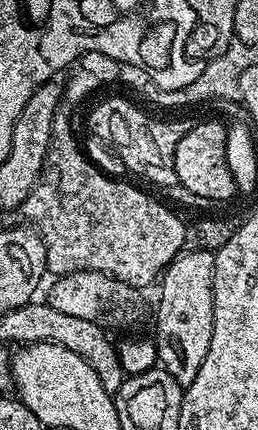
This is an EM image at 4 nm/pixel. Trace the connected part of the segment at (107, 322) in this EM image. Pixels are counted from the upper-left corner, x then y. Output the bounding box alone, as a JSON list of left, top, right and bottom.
[48,271,146,331]

